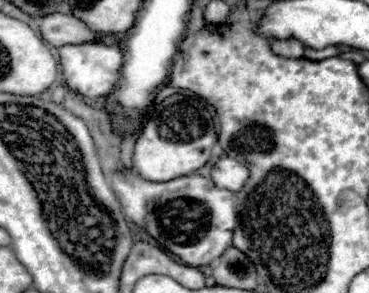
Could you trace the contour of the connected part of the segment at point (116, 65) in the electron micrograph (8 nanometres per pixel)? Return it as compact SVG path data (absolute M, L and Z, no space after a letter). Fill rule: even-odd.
M80 44L80 46L62 46L60 48L60 66L66 80L66 86L74 92L82 94L84 98L98 98L108 96L118 78L122 68L122 50L118 46L106 44Z

